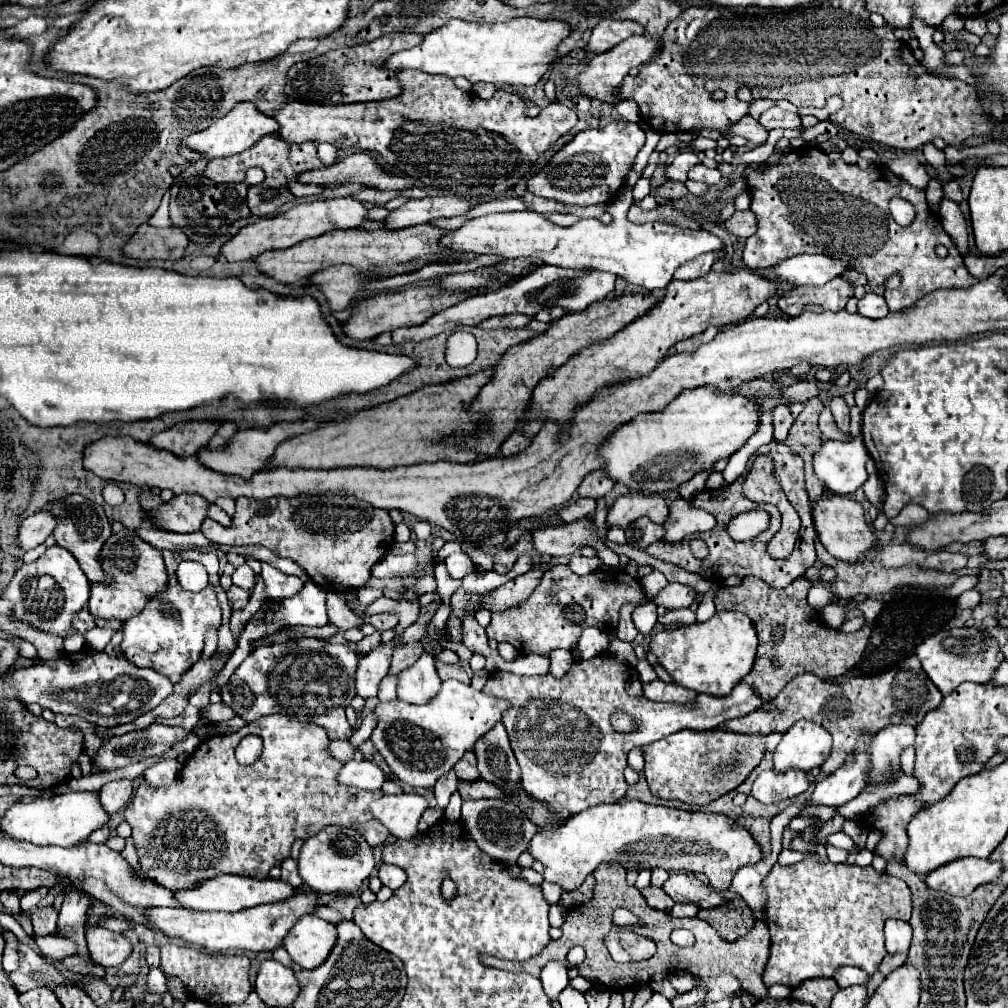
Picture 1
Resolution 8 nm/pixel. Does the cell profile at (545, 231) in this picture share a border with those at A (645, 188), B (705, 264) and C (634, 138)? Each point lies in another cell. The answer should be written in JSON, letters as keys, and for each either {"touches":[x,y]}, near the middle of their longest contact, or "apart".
{"A":{"touches":[632,189]},"B":{"touches":[693,258]},"C":{"touches":[623,187]}}

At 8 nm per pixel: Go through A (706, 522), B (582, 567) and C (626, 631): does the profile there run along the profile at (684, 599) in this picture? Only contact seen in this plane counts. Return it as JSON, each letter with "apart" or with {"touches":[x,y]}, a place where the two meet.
{"A":"apart","B":"apart","C":"apart"}

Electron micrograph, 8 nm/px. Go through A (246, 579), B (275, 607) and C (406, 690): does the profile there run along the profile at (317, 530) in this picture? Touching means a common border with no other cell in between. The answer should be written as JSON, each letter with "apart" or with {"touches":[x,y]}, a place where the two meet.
{"A":"apart","B":{"touches":[318,584]},"C":"apart"}

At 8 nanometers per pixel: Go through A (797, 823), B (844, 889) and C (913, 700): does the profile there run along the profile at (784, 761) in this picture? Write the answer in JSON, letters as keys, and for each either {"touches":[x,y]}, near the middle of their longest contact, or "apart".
{"A":"apart","B":"apart","C":{"touches":[823,727]}}

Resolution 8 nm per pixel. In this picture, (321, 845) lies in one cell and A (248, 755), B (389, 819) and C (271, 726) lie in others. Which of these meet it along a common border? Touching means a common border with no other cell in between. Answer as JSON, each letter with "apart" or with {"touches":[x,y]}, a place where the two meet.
{"A":"apart","B":"apart","C":{"touches":[347,827]}}

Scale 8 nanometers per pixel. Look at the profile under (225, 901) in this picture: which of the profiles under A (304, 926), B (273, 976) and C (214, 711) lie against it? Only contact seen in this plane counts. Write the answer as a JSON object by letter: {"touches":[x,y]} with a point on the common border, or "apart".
{"A":"apart","B":"apart","C":"apart"}

